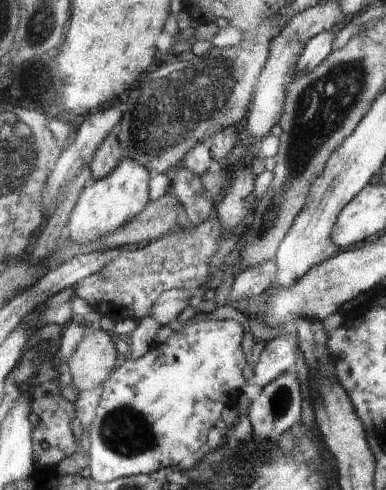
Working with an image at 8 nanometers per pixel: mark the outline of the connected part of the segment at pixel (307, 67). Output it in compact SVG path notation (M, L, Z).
M338 30L320 33L307 44L306 50L297 64L295 79L315 71L335 51L333 39L337 37Z

